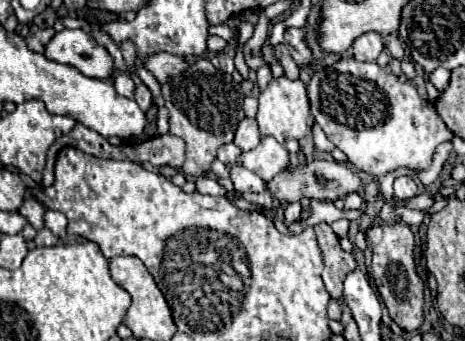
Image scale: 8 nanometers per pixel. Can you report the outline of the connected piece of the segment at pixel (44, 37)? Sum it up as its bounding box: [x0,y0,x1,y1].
[26,23,56,53]

